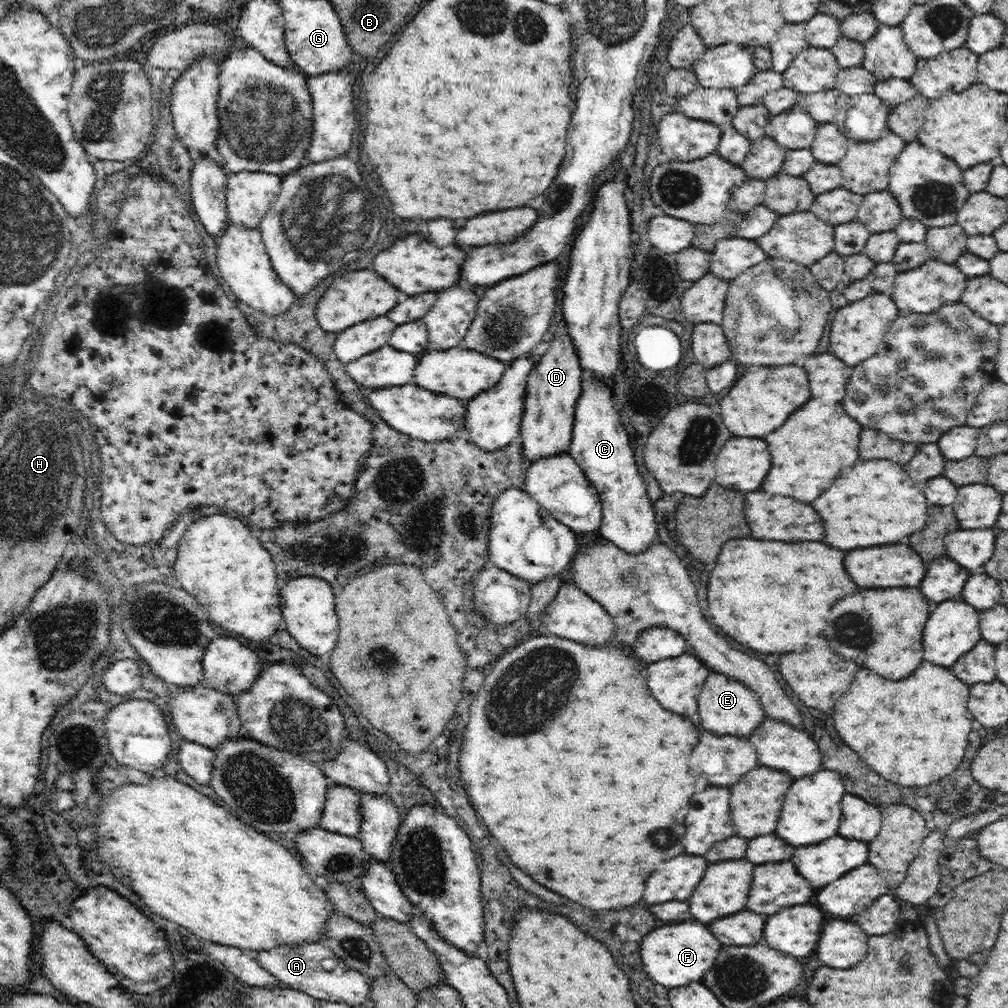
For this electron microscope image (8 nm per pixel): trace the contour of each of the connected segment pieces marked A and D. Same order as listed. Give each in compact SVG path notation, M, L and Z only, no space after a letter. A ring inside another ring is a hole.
M324 937L312 944L288 945L288 943L282 943L270 950L261 950L257 953L260 966L274 975L278 982L285 987L300 990L314 999L332 1003L348 1004L348 1006L370 1004L370 990L372 990L370 981L359 971L349 968L341 959L338 959ZM328 958L338 961L338 965L332 972L326 972L321 964L322 960Z
M549 334L548 339L544 354L540 355L540 360L528 374L524 396L520 435L523 440L523 458L531 463L568 452L573 437L575 406L581 394L581 373L584 370L570 335L560 339L557 335Z

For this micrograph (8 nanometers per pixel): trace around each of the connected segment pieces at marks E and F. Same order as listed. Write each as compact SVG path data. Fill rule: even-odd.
M716 672L707 676L706 684L702 687L698 714L702 718L704 729L712 730L716 734L739 737L750 736L751 732L754 732L755 728L764 720L764 708L762 708L760 698L756 696L756 692L739 680L728 678L724 674L716 674Z
M694 922L660 926L648 936L644 936L640 946L644 970L656 984L664 984L668 988L698 982L704 976L704 972L714 964L718 950L720 950L720 942L714 938L710 928Z

